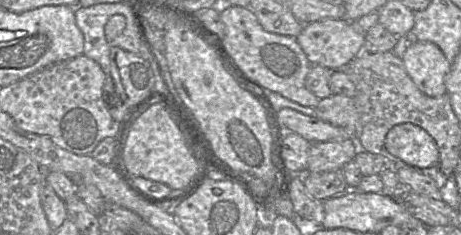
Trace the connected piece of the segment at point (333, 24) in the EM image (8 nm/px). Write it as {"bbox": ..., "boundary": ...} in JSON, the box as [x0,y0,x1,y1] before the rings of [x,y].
{"bbox":[296,18,365,70],"boundary":[[[325,18],[304,24],[296,40],[312,65],[341,70],[363,51],[365,33],[357,30],[355,22],[344,18]]]}

